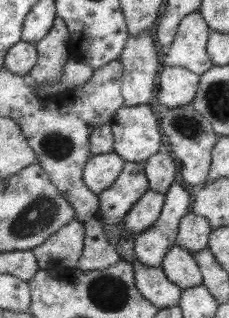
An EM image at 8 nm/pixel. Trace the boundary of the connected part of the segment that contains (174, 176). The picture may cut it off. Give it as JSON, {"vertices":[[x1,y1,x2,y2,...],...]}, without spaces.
{"vertices":[[165,151,154,154,145,163,150,190,166,194,180,180,179,162]]}

